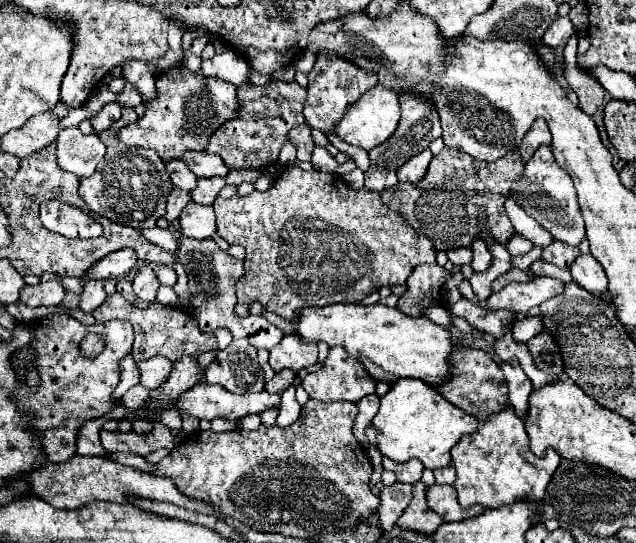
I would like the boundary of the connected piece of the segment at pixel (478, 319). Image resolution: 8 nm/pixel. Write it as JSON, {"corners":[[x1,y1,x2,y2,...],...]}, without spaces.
{"corners":[[460,299,458,303,454,303,450,307,450,311,454,315,466,319,474,329,488,333,494,338,499,338,503,330,514,323,510,311,488,311,488,309,482,309,468,299]]}

